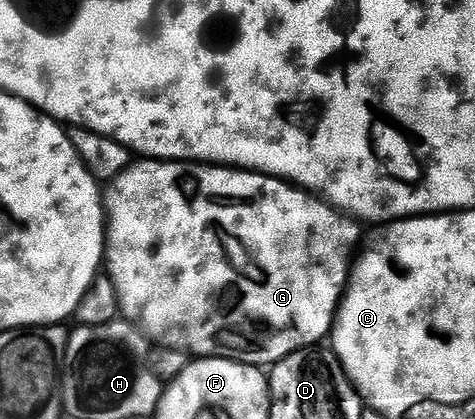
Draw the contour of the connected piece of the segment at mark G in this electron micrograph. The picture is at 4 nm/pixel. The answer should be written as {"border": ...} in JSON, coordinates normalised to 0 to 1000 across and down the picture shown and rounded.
{"border":[[[293,379],[248,413],[221,451],[221,652],[244,690],[248,745],[299,788],[320,816],[345,814],[368,833],[396,833],[413,854],[472,852],[518,871],[568,876],[617,838],[669,826],[672,811],[678,804],[682,811],[695,797],[718,706],[731,683],[743,606],[758,582],[756,547],[745,535],[754,537],[733,511],[665,463],[558,413],[406,384]]]}

